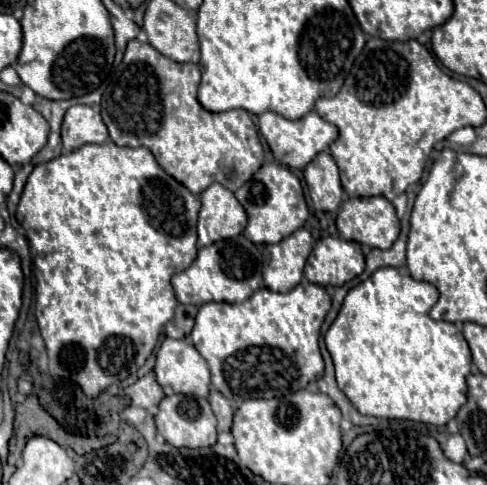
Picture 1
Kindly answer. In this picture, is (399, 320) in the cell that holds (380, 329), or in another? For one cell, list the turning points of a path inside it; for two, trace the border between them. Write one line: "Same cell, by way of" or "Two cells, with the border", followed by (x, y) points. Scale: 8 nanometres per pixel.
Same cell, by way of (385, 326)

